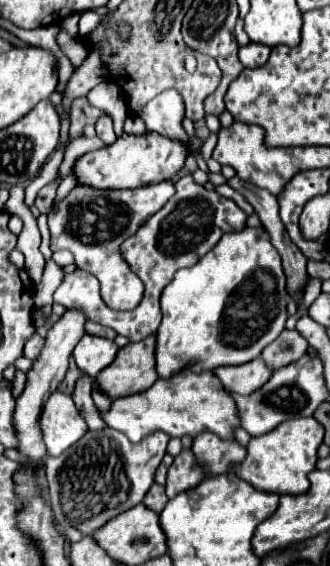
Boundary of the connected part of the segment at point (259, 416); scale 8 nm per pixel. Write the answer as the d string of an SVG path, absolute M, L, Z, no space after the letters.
M285 365L279 371L275 371L271 375L271 379L255 393L245 395L245 397L233 395L237 409L239 409L239 415L241 415L241 427L245 431L249 431L253 437L257 437L257 435L269 433L271 429L275 429L279 423L283 423L287 419L311 417L313 415L313 397L299 397L301 385L307 385L307 383L299 383L299 381L301 379L295 373L295 365Z

